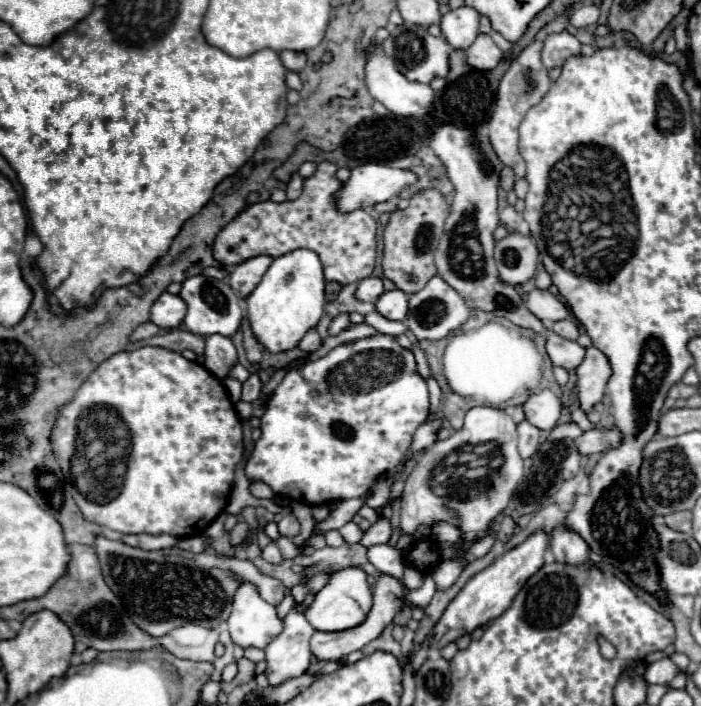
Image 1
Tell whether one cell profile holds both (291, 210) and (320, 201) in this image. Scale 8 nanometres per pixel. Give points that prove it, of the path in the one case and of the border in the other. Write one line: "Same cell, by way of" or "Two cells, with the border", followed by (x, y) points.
Same cell, by way of (291, 208)

